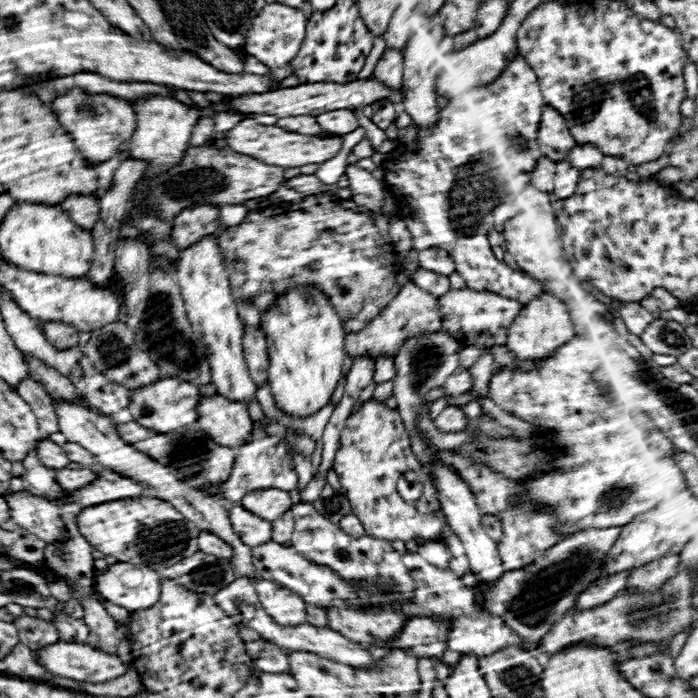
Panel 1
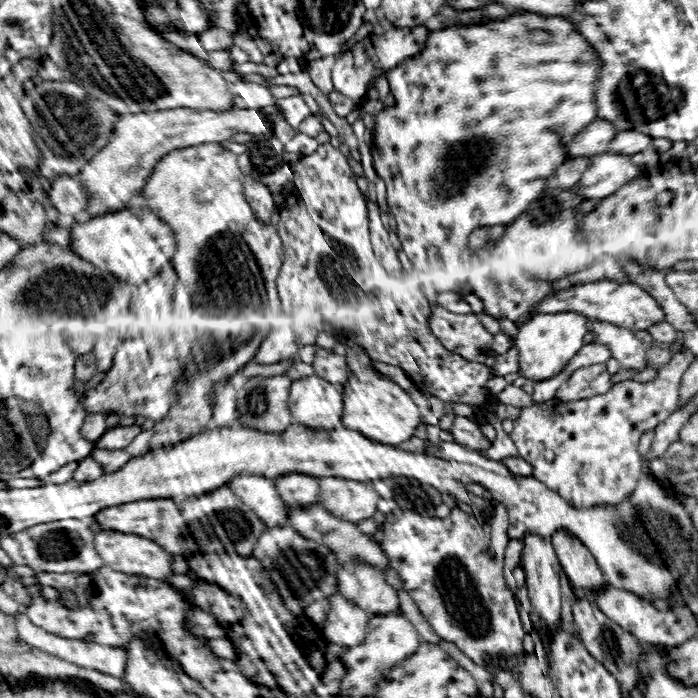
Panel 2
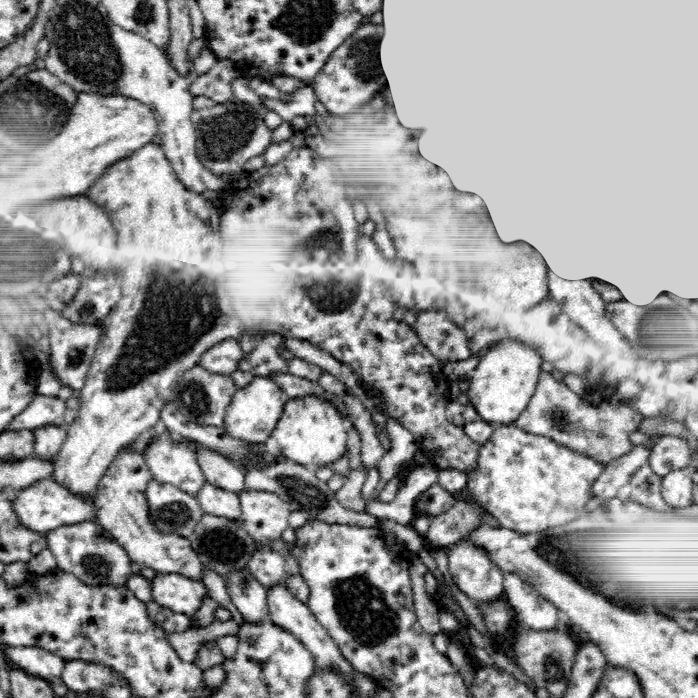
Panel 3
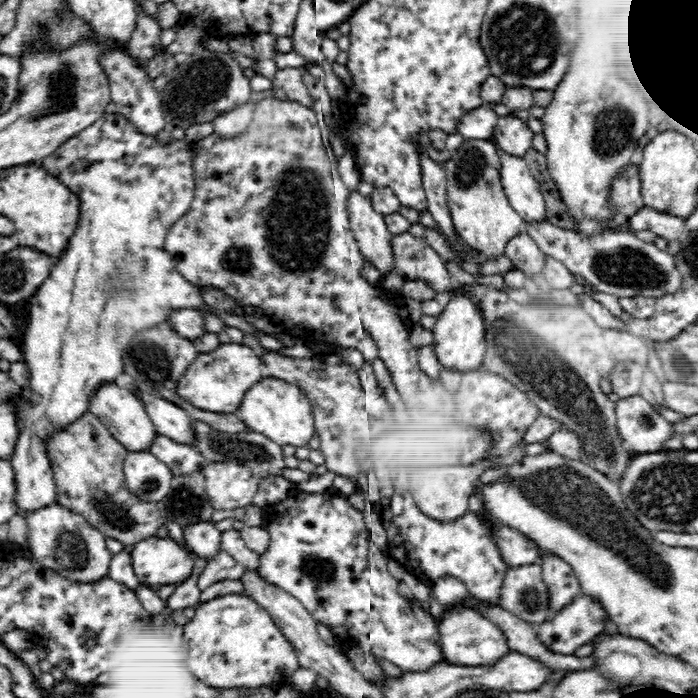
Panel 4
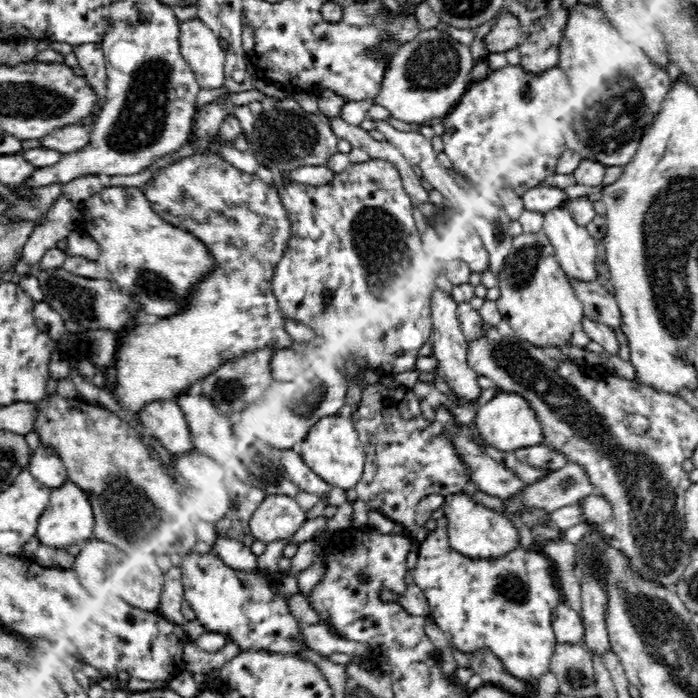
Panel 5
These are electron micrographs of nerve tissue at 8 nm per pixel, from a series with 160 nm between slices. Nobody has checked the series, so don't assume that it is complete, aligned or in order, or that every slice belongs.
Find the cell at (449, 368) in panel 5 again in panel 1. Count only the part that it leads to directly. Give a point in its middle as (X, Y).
(369, 191)

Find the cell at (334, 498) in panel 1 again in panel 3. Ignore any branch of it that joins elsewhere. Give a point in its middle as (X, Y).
(300, 489)

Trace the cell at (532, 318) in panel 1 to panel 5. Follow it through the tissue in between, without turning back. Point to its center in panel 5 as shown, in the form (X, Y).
(507, 423)

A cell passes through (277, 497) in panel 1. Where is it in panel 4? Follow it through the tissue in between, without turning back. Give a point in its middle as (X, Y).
(229, 486)

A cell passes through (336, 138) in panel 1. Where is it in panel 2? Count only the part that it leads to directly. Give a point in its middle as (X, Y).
(119, 176)

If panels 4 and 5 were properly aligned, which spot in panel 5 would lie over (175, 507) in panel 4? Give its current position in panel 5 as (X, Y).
(223, 535)

